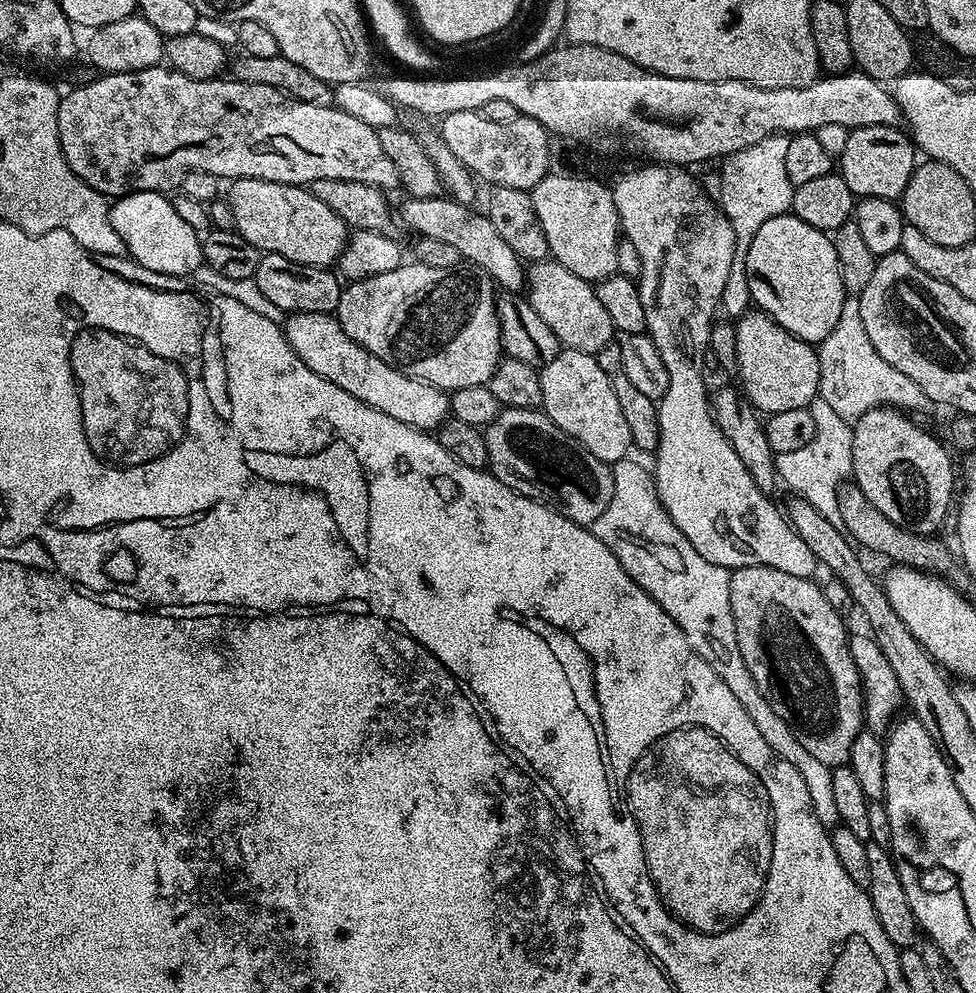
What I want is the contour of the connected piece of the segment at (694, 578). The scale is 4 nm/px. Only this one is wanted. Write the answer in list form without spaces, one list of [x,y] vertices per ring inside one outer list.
[[[632,459],[617,460],[611,465],[614,498],[610,498],[610,506],[606,506],[606,510],[602,510],[602,514],[598,514],[596,521],[591,524],[593,534],[610,549],[614,558],[618,558],[618,562],[622,562],[626,574],[630,574],[630,578],[634,578],[634,582],[638,582],[638,586],[642,586],[642,590],[646,590],[646,594],[650,594],[650,598],[654,598],[654,602],[658,602],[658,606],[662,606],[662,610],[666,610],[666,614],[674,618],[682,634],[686,634],[686,642],[690,642],[693,650],[712,667],[714,674],[718,674],[718,678],[726,682],[728,689],[734,693],[734,698],[742,702],[746,714],[750,714],[754,726],[758,726],[770,750],[774,750],[776,756],[790,762],[790,766],[794,766],[794,770],[802,774],[802,782],[806,782],[806,791],[810,794],[810,806],[818,822],[822,822],[822,826],[829,830],[837,827],[840,819],[838,810],[834,806],[834,789],[830,783],[832,769],[827,764],[818,762],[818,758],[814,758],[814,754],[810,754],[810,750],[806,750],[806,746],[802,746],[802,742],[794,738],[792,728],[776,713],[774,706],[770,706],[770,702],[762,698],[762,690],[758,690],[758,682],[754,682],[750,670],[746,670],[746,662],[742,662],[742,650],[738,650],[738,634],[734,630],[734,614],[730,610],[731,571],[714,562],[706,562],[706,558],[702,558],[702,554],[698,554],[698,550],[694,550],[694,546],[686,542],[682,530],[674,526],[674,522],[660,504],[653,473],[649,469],[647,472],[638,461]]]

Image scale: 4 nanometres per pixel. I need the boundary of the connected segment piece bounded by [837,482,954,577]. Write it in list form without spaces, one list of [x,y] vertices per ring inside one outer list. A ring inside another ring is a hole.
[[[855,482],[845,483],[837,496],[843,531],[861,549],[869,548],[870,551],[877,552],[878,555],[885,556],[888,560],[893,560],[891,563],[896,566],[915,568],[920,572],[931,573],[940,577],[949,575],[948,571],[952,568],[954,552],[953,549],[951,552],[943,544],[943,542],[945,543],[943,539],[919,536],[916,532],[911,532],[894,522],[890,522],[890,518],[886,518],[886,514],[882,514],[882,510],[878,510],[878,506],[874,506],[874,502],[870,502],[870,498],[866,498],[866,494],[862,494],[862,490]]]

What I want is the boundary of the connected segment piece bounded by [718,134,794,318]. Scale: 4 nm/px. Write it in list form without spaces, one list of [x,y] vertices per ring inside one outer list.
[[[777,134],[762,138],[754,146],[750,146],[743,154],[735,157],[736,172],[728,172],[724,176],[724,185],[720,188],[718,203],[730,226],[734,226],[736,249],[734,262],[730,262],[730,274],[726,278],[726,290],[722,290],[720,308],[728,318],[739,318],[749,311],[752,304],[750,282],[746,282],[746,254],[752,236],[762,230],[770,218],[778,218],[791,213],[794,186],[790,182],[790,174],[786,174],[786,146],[788,136]]]

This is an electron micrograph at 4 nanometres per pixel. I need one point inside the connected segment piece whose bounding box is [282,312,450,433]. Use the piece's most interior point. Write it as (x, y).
(317, 338)

